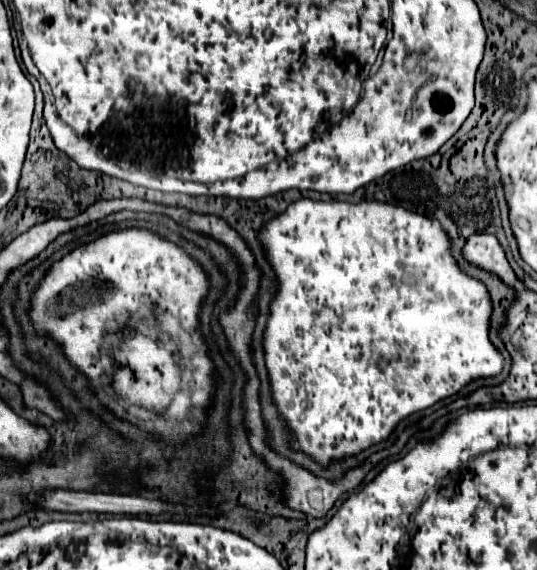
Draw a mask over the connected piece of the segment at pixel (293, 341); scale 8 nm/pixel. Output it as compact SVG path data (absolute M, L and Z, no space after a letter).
M301 198L293 202L281 216L267 222L259 238L267 250L267 258L281 284L271 304L271 318L265 332L265 344L267 344L265 362L273 384L273 398L281 416L287 420L293 434L297 436L297 446L309 452L311 456L315 456L319 462L329 464L333 458L351 456L373 444L379 444L405 416L425 410L441 398L457 394L473 378L497 376L501 372L503 358L489 340L491 302L487 296L487 288L481 282L465 276L457 268L449 252L451 248L449 236L443 232L437 220L383 202L351 204L351 202L313 202Z

